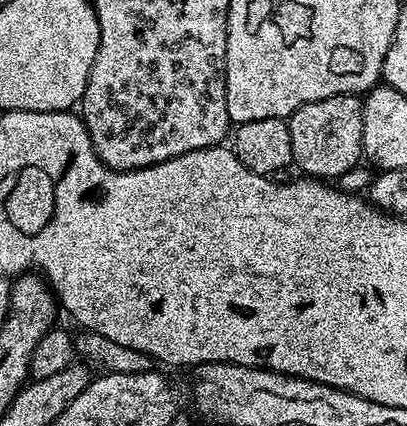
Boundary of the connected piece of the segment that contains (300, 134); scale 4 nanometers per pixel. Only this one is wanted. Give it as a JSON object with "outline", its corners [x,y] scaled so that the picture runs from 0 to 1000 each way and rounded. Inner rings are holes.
{"outline":[[[877,223],[818,225],[786,239],[757,239],[708,275],[717,315],[717,371],[735,406],[762,418],[840,413],[892,373],[894,268]]]}

